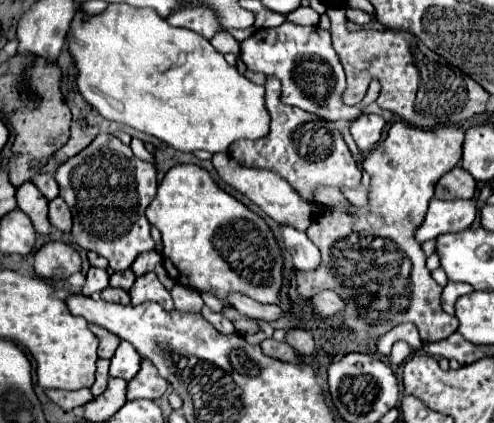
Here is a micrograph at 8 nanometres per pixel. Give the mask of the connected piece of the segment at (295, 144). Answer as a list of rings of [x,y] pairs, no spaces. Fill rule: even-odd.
[[[268,77],[264,87],[266,87],[266,107],[272,117],[270,133],[258,141],[244,139],[236,141],[232,149],[228,149],[230,155],[240,165],[270,169],[282,175],[308,201],[312,201],[312,189],[316,189],[318,185],[358,187],[360,169],[336,125],[298,107],[284,105],[280,101],[280,81],[276,77]]]

